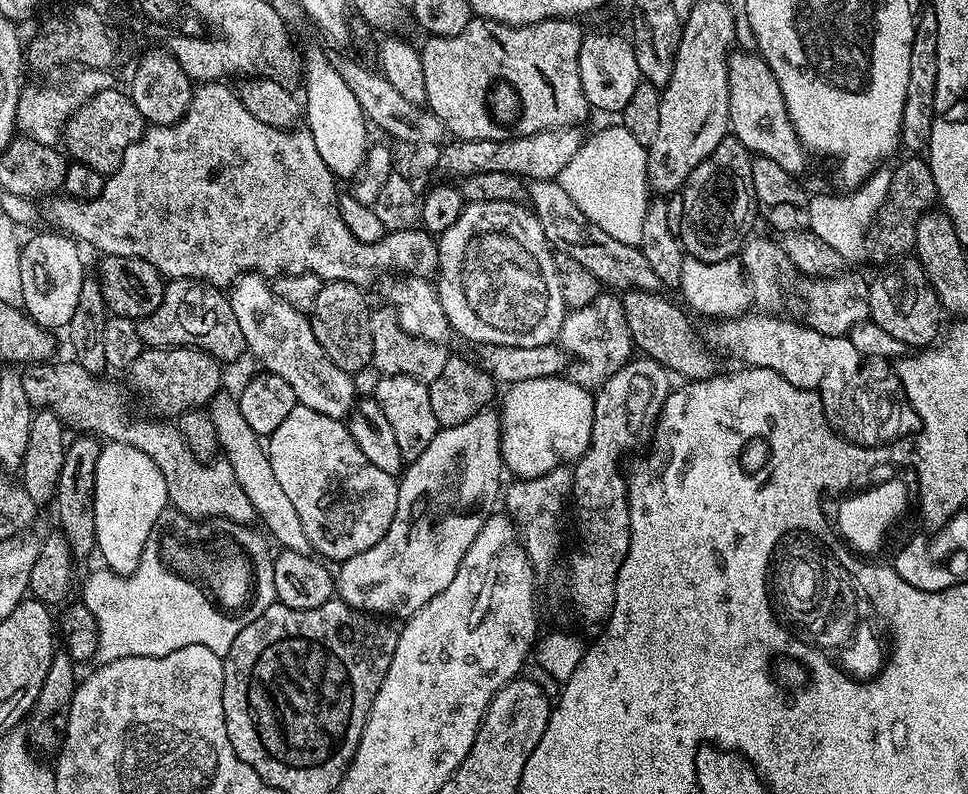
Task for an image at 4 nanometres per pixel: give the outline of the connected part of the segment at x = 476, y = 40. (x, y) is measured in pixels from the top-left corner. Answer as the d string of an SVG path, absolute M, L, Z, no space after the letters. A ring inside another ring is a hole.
M473 18L462 34L428 36L420 48L428 110L444 123L453 137L462 140L505 140L533 136L551 128L583 125L590 105L578 74L578 54L586 32L576 24L579 23L572 18L557 18L515 28L493 20Z

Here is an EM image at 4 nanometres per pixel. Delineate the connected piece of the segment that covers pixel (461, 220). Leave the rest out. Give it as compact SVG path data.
M479 200L477 204L465 203L462 214L458 214L458 222L454 222L454 226L450 226L445 232L439 233L438 247L440 249L440 267L438 269L440 280L435 281L435 286L436 291L440 293L444 317L448 320L448 327L453 333L457 332L458 335L465 336L466 339L480 344L479 346L499 346L502 348L542 346L553 343L559 337L560 327L566 315L566 305L560 285L560 271L556 268L556 256L553 249L550 247L546 234L531 207L515 200Z

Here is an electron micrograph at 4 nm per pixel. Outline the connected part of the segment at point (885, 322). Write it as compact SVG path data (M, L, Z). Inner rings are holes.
M912 262L908 272L888 272L869 283L868 311L872 322L883 330L892 332L894 338L900 339L907 346L931 345L935 341L932 339L940 328L940 316L942 317L941 306L928 285L924 269L916 262Z

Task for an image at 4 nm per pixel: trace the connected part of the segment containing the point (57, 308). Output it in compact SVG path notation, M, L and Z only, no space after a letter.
M56 230L40 232L32 236L20 249L20 273L22 274L22 308L36 324L49 330L67 329L74 305L82 291L86 275L84 260L80 257L81 245L71 236Z

